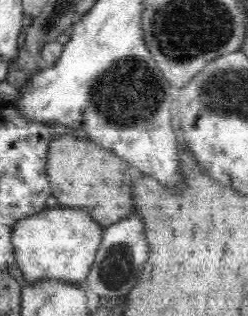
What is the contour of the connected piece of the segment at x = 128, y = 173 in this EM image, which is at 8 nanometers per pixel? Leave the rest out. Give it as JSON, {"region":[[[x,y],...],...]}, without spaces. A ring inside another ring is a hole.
{"region":[[[66,133],[50,139],[46,160],[50,191],[58,200],[58,207],[82,209],[95,224],[103,229],[122,221],[132,213],[134,209],[132,183],[139,173],[137,168],[126,164],[121,157],[114,155],[110,150],[100,147],[97,142],[92,142],[81,134]]]}

